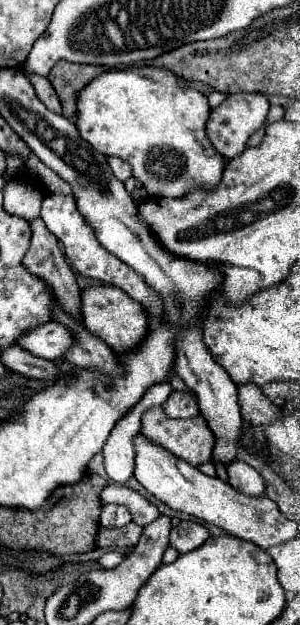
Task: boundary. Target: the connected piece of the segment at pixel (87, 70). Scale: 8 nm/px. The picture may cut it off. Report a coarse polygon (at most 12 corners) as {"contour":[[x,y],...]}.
{"contour":[[54,64],[48,80],[64,116],[76,114],[78,94],[108,68]]}

